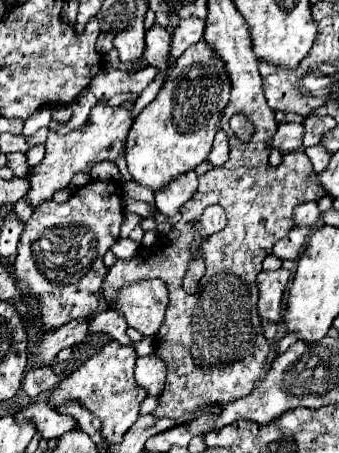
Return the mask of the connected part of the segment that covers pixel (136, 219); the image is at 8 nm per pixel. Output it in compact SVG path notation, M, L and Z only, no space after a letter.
M127 213L124 216L124 221L120 228L120 239L129 238L129 234L132 232L133 228L142 222L143 217L134 213Z

